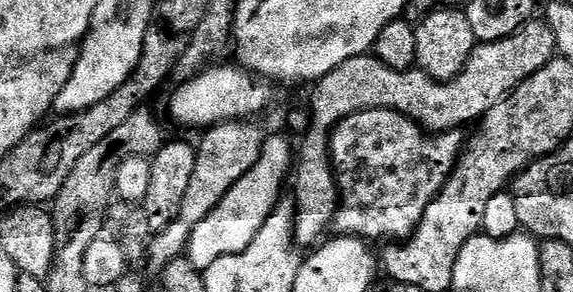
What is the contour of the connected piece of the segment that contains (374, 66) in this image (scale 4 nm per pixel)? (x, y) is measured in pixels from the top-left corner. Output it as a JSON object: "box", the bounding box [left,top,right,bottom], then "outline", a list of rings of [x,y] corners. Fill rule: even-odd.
{"box":[293,20,556,247],"outline":[[[532,20],[505,40],[476,45],[463,71],[448,82],[437,82],[418,68],[389,68],[389,64],[370,53],[333,68],[333,72],[314,83],[309,125],[302,135],[303,147],[297,150],[297,165],[293,170],[296,243],[300,247],[314,247],[323,238],[322,234],[332,229],[341,195],[331,169],[331,131],[341,119],[362,110],[396,110],[428,132],[467,128],[470,122],[478,123],[517,84],[545,68],[556,54],[555,37],[546,21]]]}

